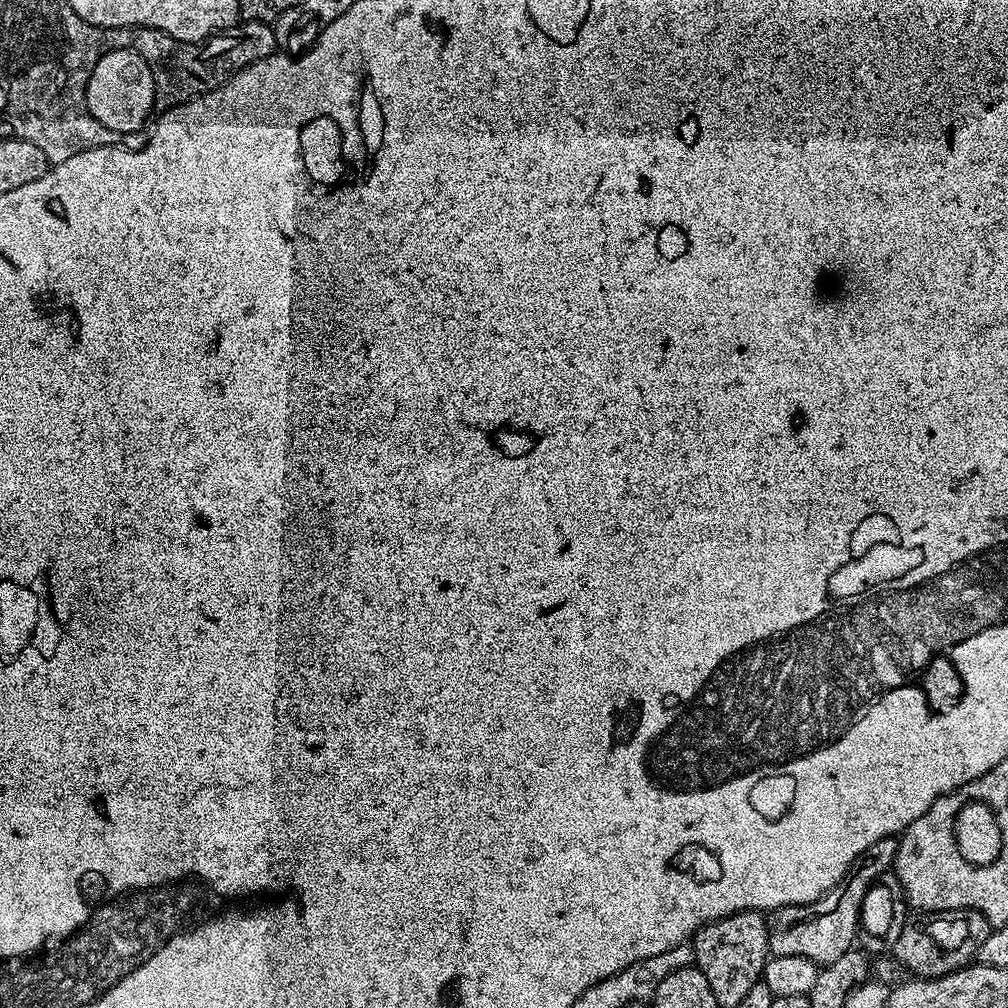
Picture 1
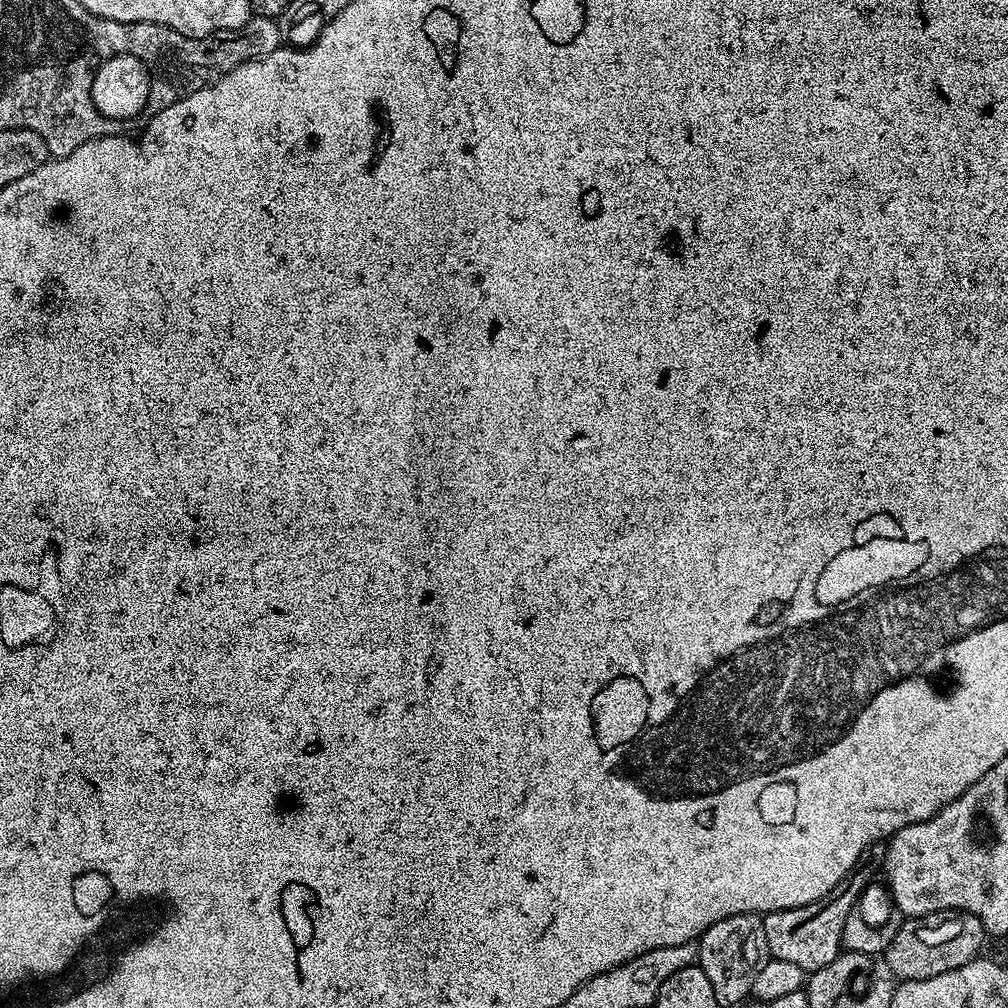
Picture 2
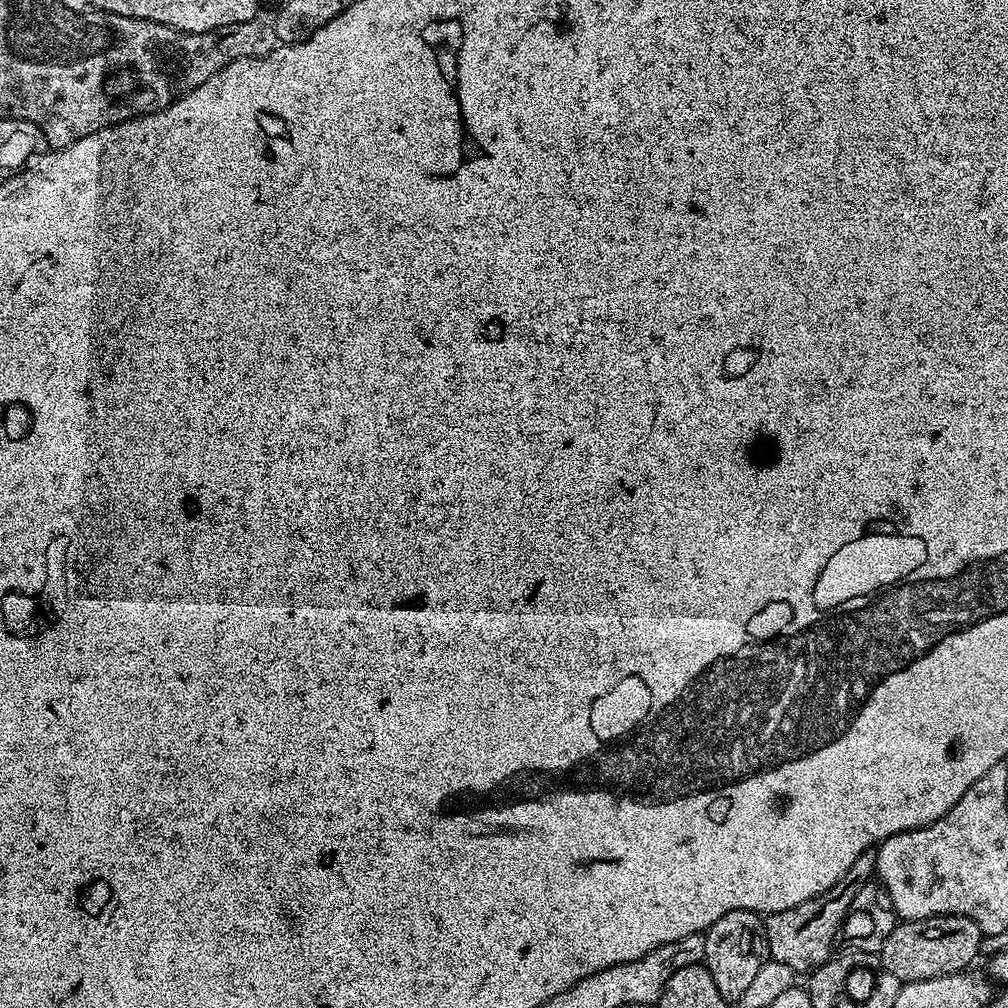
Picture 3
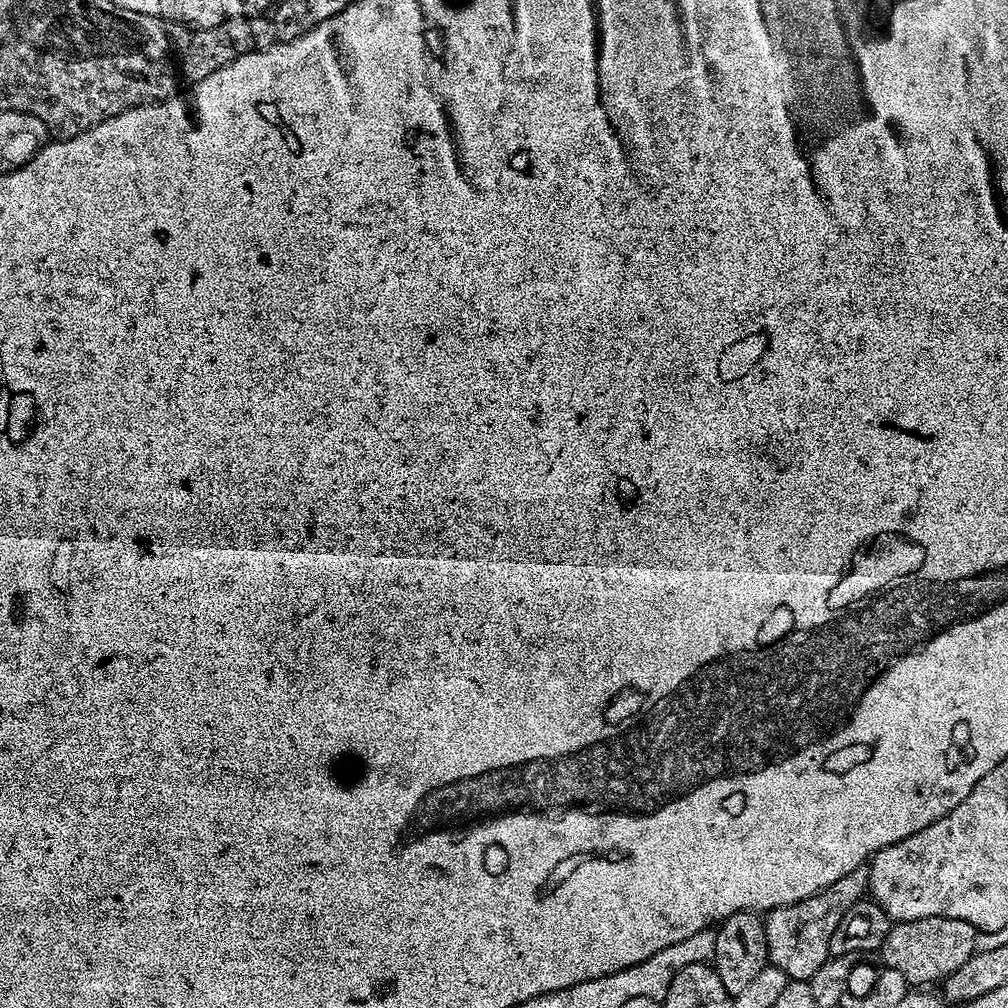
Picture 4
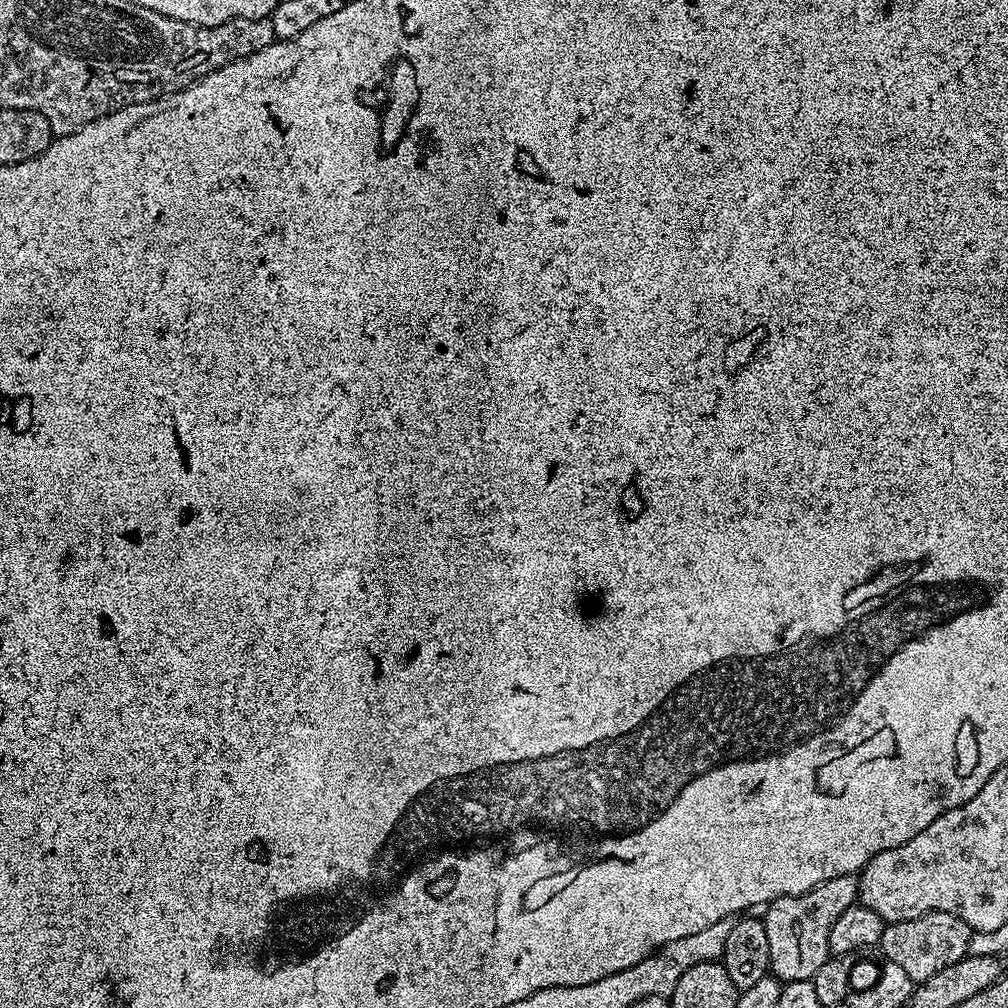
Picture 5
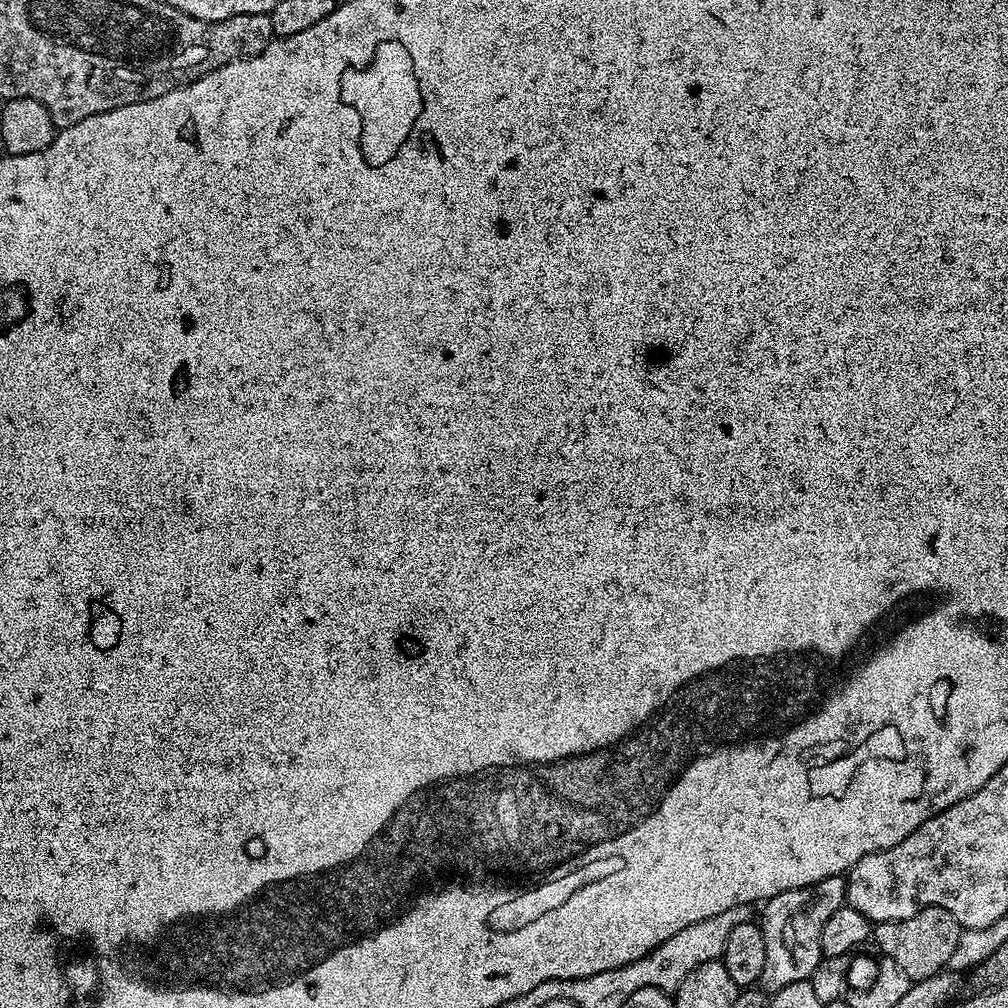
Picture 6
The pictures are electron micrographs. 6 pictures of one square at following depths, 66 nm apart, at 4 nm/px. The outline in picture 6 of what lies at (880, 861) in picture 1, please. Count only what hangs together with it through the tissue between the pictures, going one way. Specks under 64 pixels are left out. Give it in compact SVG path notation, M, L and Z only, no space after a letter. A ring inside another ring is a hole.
M844 876L820 878L805 888L786 890L763 905L764 920L760 924L766 938L766 966L762 966L760 984L765 993L771 994L790 986L790 982L802 982L814 974L818 962L824 956L822 950L822 926L834 915L834 910L845 907L848 881Z

